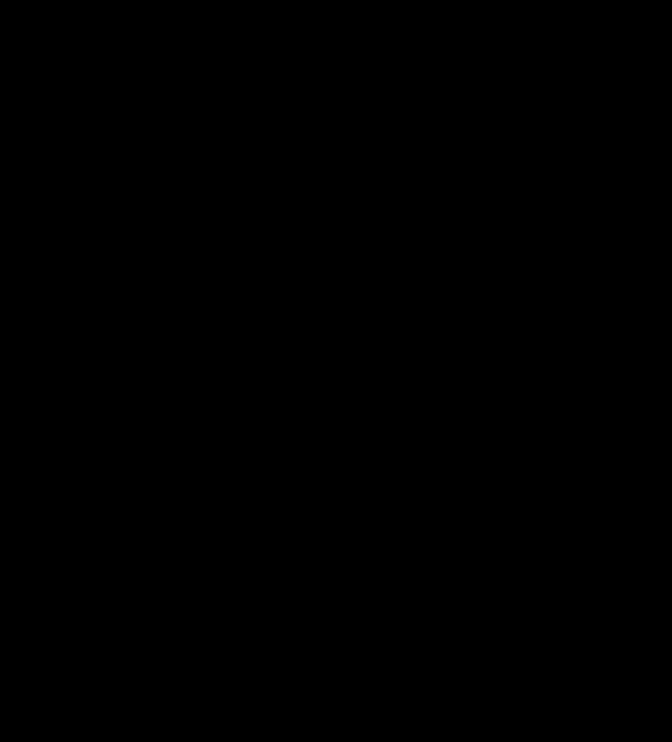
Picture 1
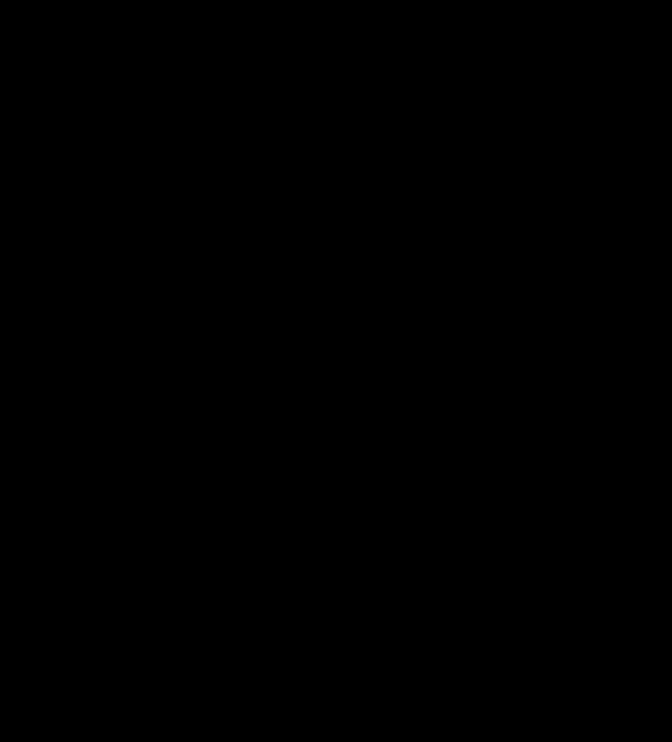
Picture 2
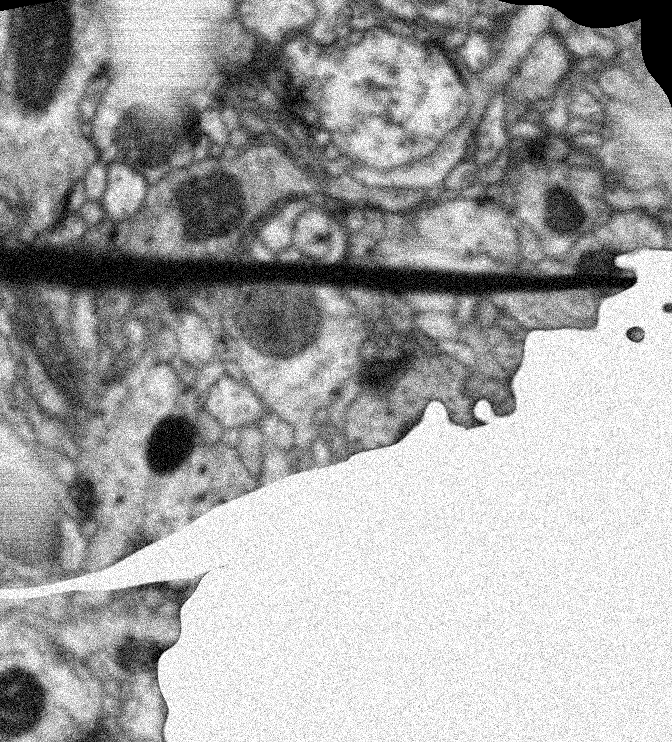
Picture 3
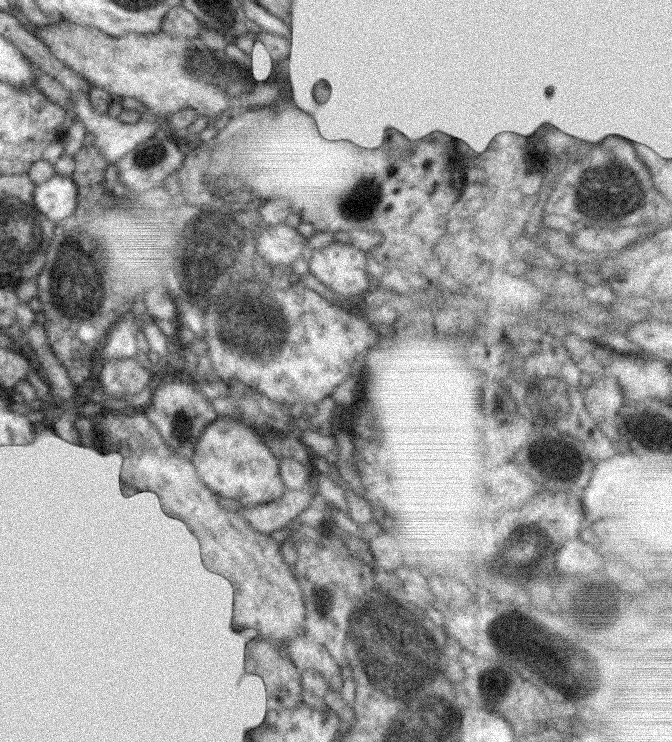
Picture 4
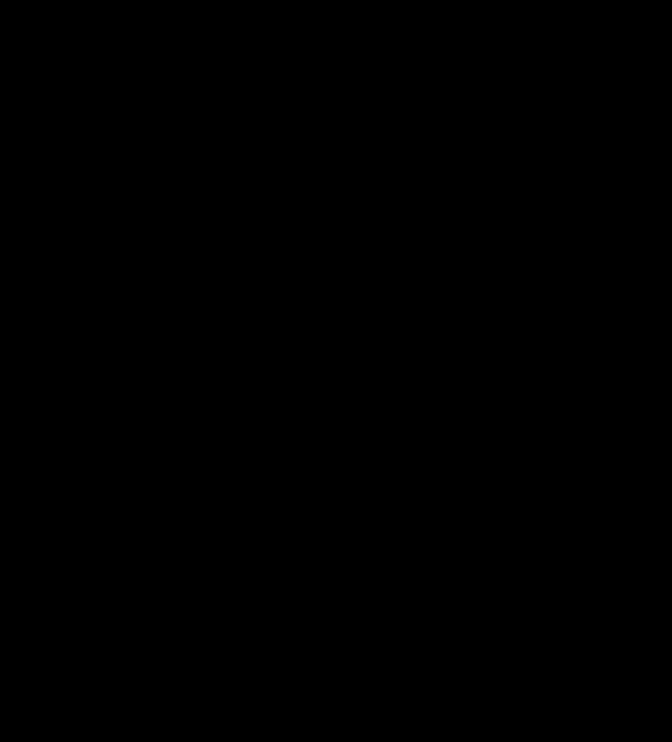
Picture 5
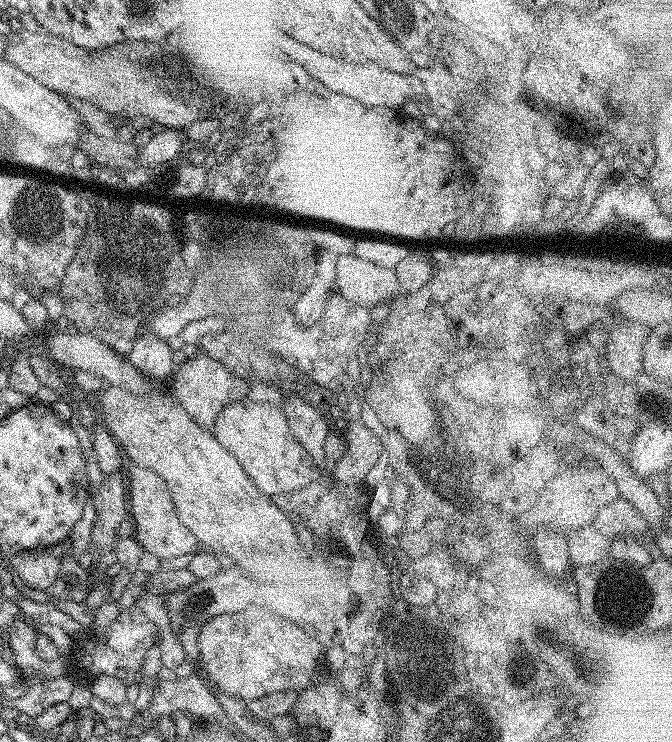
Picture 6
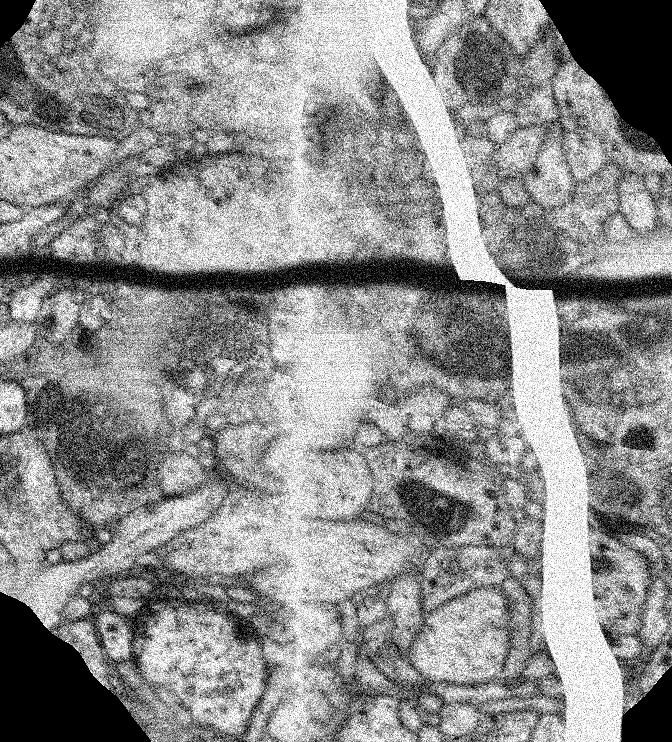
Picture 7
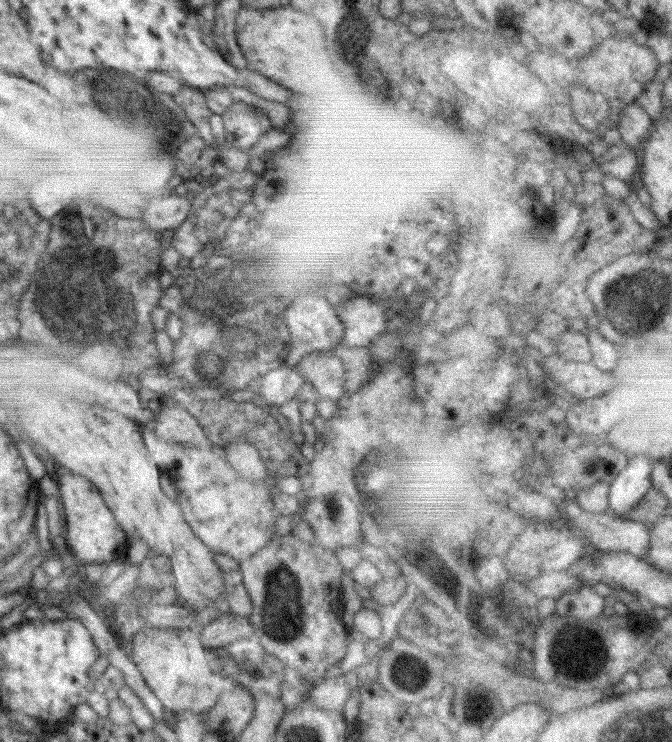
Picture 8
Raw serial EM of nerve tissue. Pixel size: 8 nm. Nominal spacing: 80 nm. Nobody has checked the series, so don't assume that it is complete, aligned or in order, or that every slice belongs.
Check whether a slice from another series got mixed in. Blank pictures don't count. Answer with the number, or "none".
none

